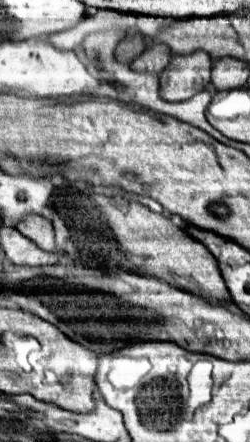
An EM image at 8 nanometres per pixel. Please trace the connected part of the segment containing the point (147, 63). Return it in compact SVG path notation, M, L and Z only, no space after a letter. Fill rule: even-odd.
M153 45L145 49L133 63L131 69L135 71L149 71L149 73L161 73L169 63L169 49L165 45Z

